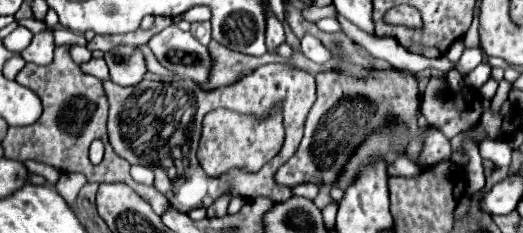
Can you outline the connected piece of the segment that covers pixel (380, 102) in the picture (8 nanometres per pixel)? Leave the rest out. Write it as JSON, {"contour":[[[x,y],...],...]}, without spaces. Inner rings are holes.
{"contour":[[[378,70],[370,80],[356,82],[344,74],[318,74],[316,76],[318,100],[306,118],[304,138],[296,154],[278,168],[276,182],[284,186],[296,186],[302,182],[326,182],[332,184],[346,164],[350,154],[334,154],[338,144],[346,144],[354,150],[370,132],[380,128],[388,116],[398,116],[410,126],[410,136],[418,132],[416,124],[416,104],[418,104],[418,84],[408,70]]]}

